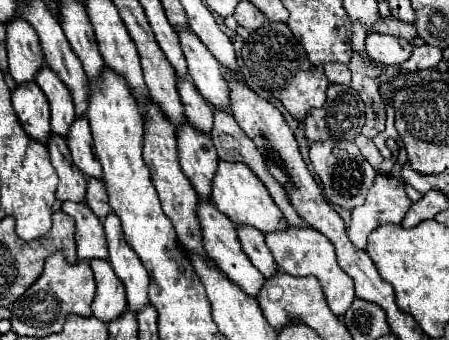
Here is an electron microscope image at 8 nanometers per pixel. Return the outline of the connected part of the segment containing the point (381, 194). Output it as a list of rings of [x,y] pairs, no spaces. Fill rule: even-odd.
[[[379,174],[375,178],[375,184],[371,186],[367,200],[363,206],[357,206],[351,212],[351,224],[349,224],[349,238],[353,246],[365,248],[367,236],[381,224],[393,222],[399,224],[403,216],[407,214],[411,206],[411,200],[407,204],[405,184],[391,174]]]

